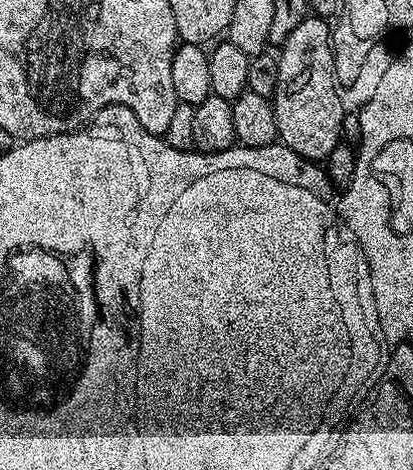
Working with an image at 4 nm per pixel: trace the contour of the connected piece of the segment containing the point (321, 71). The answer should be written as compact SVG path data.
M307 17L288 33L288 37L280 45L282 52L277 52L278 80L272 96L276 113L276 129L281 146L292 149L300 157L324 161L332 149L343 138L342 135L342 99L338 96L339 84L334 78L334 45L330 27L325 18Z

